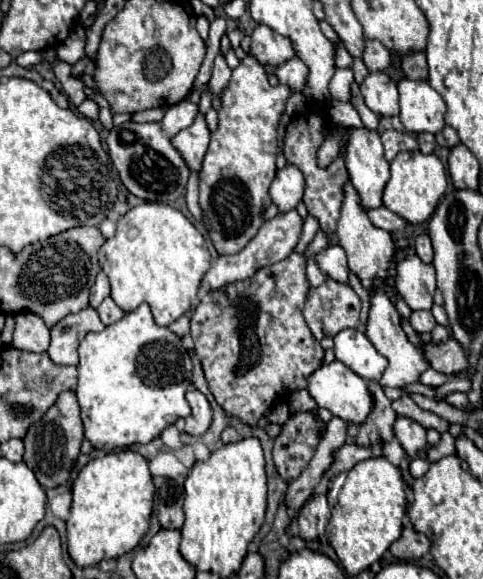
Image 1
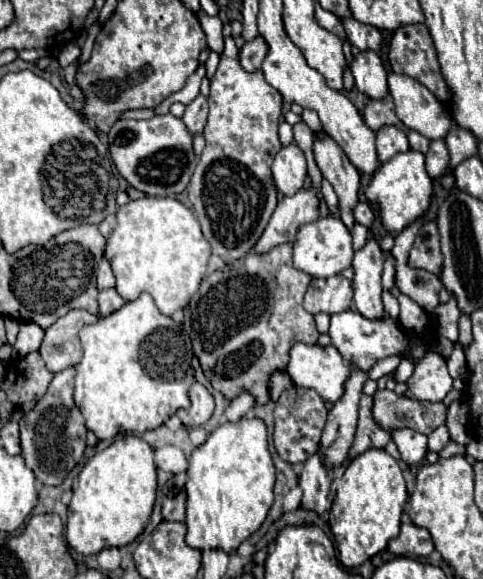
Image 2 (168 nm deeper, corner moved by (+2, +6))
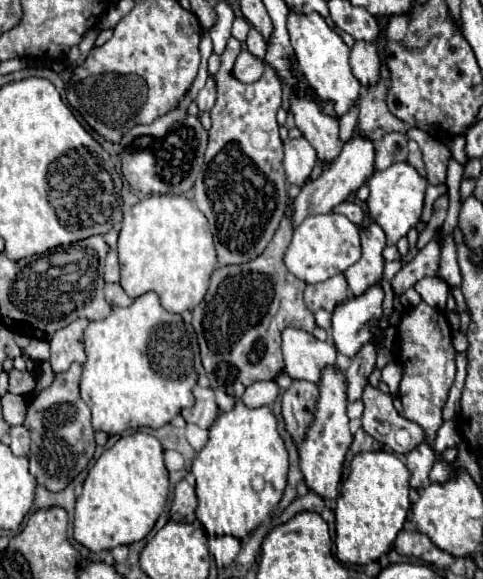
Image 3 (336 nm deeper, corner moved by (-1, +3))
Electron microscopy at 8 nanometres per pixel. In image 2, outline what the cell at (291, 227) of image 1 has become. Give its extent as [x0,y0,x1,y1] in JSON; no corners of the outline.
[251,188,319,254]

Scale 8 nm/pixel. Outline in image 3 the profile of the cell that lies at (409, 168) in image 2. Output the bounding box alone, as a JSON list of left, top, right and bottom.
[366,163,428,245]

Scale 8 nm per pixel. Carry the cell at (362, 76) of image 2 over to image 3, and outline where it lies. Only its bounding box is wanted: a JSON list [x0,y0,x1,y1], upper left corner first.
[350,41,380,85]

